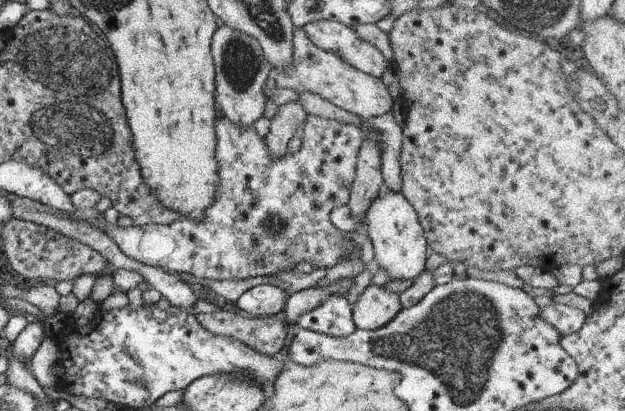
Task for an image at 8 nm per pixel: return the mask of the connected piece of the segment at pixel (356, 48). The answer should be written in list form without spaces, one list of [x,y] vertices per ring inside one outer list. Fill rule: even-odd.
[[[320,19],[305,24],[301,29],[306,36],[326,52],[335,53],[349,66],[381,79],[390,65],[372,44],[360,40],[348,25]]]

